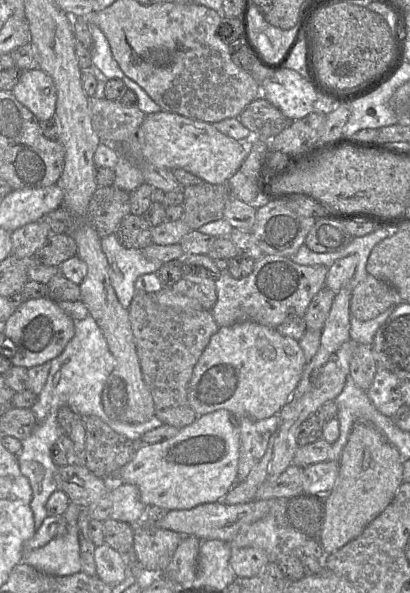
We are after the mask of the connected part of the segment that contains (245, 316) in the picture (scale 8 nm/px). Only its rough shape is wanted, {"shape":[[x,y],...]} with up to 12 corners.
{"shape":[[264,255],[215,281],[218,326],[304,318],[328,268]]}

